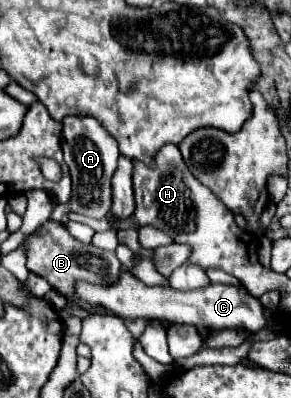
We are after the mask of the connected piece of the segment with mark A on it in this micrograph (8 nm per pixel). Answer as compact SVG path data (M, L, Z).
M66 117L62 121L64 125L64 161L70 167L72 175L72 199L70 199L70 211L102 219L110 213L112 207L112 175L118 165L118 145L112 141L114 137L108 135L108 131L94 119L94 117Z

